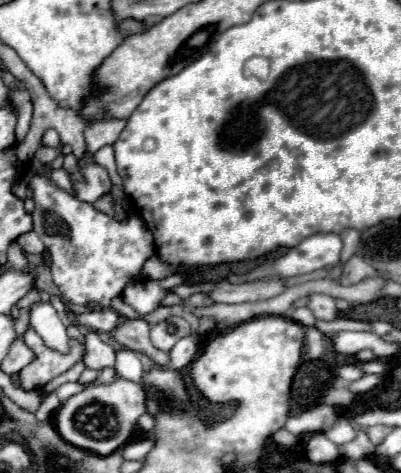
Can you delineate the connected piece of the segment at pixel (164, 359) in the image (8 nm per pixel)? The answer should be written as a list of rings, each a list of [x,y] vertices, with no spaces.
[[[122,320],[116,328],[110,330],[110,336],[118,342],[120,348],[130,348],[150,356],[158,366],[168,364],[168,354],[160,352],[150,342],[150,324],[146,320]]]

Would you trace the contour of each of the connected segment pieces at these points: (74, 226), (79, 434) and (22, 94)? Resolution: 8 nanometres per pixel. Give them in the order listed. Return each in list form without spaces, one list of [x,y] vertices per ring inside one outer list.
[[[34,176],[30,186],[36,202],[32,212],[34,232],[46,244],[52,278],[62,298],[80,306],[94,302],[100,308],[108,308],[112,298],[120,296],[128,284],[142,276],[146,260],[156,252],[152,232],[148,232],[138,214],[132,214],[126,222],[118,222],[98,212],[92,204],[56,188],[44,176]]]
[[[116,378],[108,386],[88,386],[80,394],[68,398],[56,418],[56,428],[72,446],[108,456],[118,450],[130,436],[136,420],[146,412],[146,392],[140,384]]]
[[[10,88],[10,100],[14,102],[16,114],[18,114],[16,138],[18,138],[18,142],[22,142],[24,136],[28,134],[30,122],[32,122],[32,112],[34,112],[32,100],[30,100],[30,94],[26,90],[20,90],[20,88]]]

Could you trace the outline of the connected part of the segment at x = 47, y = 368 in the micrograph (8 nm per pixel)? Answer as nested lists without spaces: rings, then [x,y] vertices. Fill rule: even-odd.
[[[32,326],[26,328],[24,332],[24,342],[26,346],[30,346],[38,360],[30,362],[26,368],[20,370],[20,380],[22,380],[22,388],[24,390],[34,390],[34,388],[40,388],[44,384],[48,384],[52,378],[56,378],[58,374],[66,372],[70,366],[74,366],[80,356],[82,356],[82,348],[76,340],[72,340],[72,350],[70,354],[64,354],[64,360],[52,360],[54,352],[50,348],[44,346],[42,338],[36,334],[36,330]]]

